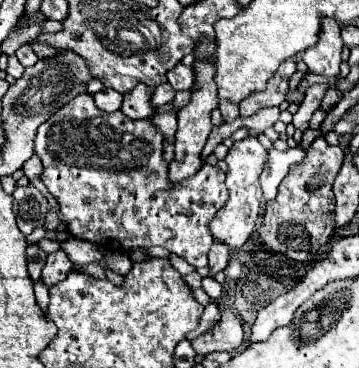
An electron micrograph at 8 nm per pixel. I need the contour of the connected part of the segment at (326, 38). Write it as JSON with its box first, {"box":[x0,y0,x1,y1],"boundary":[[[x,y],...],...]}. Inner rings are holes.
{"box":[303,18,343,78],"boundary":[[[331,18],[321,20],[319,42],[303,52],[303,62],[307,64],[311,74],[325,76],[325,78],[333,78],[339,74],[341,50],[343,50],[339,32],[341,32],[341,28],[335,20],[331,20]]]}

